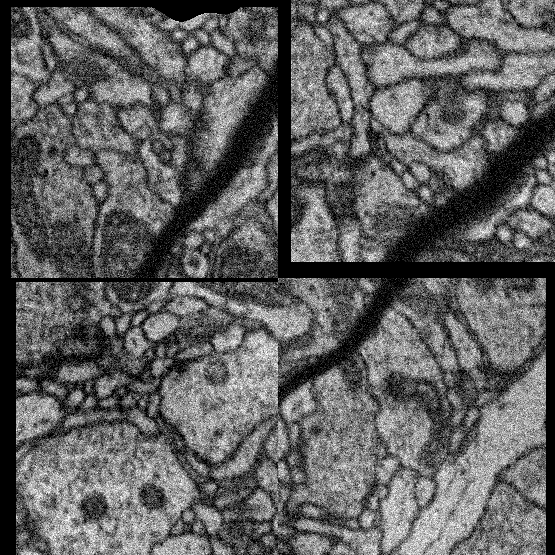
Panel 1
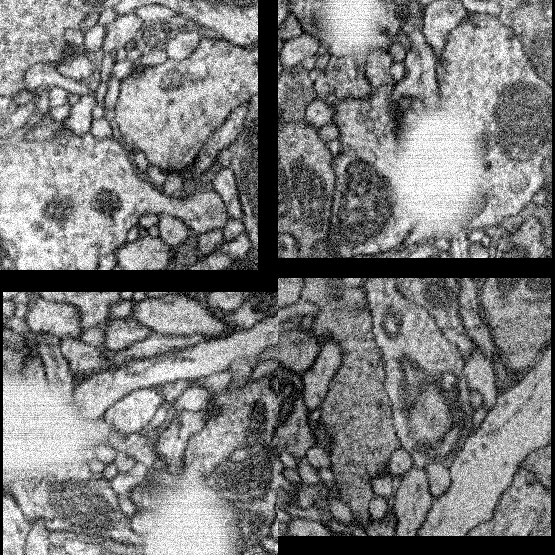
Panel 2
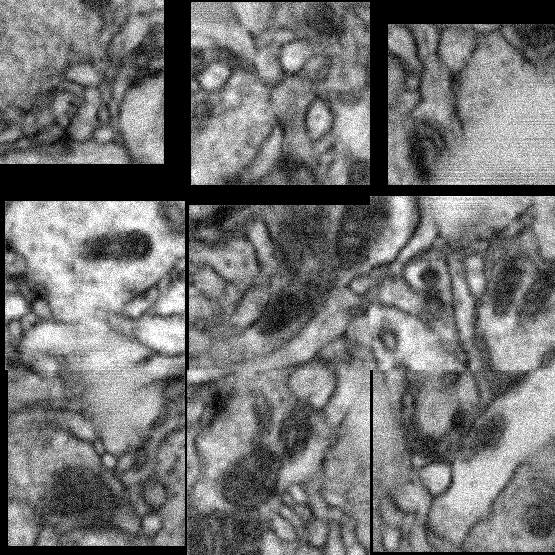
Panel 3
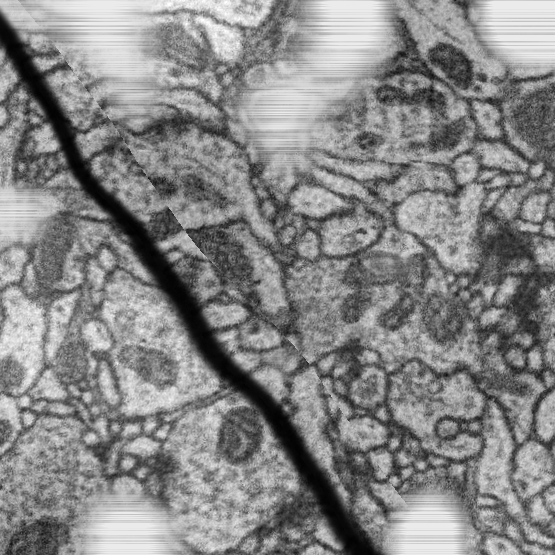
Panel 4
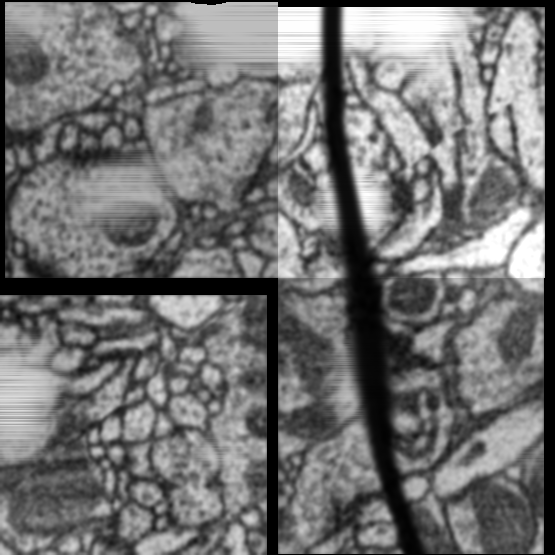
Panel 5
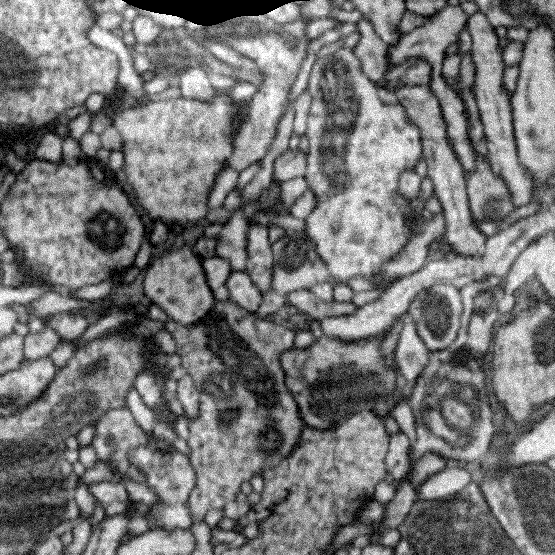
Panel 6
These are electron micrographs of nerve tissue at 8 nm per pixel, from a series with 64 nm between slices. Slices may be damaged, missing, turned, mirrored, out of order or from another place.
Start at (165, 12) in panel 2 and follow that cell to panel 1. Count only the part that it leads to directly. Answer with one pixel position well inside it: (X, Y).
(182, 306)

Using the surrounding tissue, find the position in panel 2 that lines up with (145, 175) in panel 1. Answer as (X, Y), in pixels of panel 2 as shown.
(386, 129)

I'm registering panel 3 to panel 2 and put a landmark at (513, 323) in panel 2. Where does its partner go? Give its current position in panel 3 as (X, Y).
(510, 335)

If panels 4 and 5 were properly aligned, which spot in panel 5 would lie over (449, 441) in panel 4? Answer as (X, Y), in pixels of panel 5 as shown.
(139, 499)

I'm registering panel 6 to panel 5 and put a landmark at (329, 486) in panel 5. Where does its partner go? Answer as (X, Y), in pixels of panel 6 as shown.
(326, 486)

